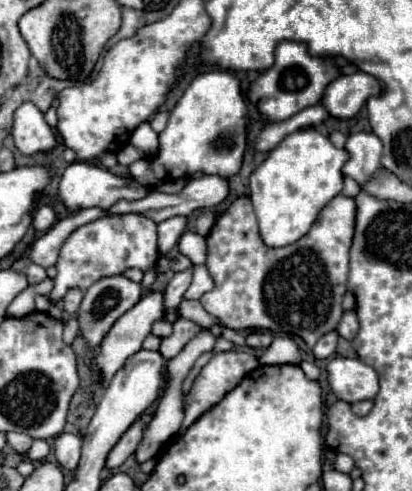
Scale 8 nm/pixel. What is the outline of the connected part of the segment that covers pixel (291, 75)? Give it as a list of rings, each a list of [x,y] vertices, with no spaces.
[[[284,41],[276,47],[276,61],[248,87],[250,103],[256,103],[260,115],[270,123],[280,123],[296,115],[298,111],[320,103],[326,85],[340,75],[338,67],[330,59],[310,57],[306,45]]]

